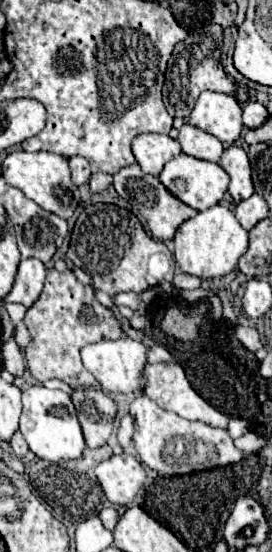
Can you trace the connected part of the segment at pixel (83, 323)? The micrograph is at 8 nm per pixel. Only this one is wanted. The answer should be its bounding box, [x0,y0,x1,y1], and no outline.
[25,268,125,388]

